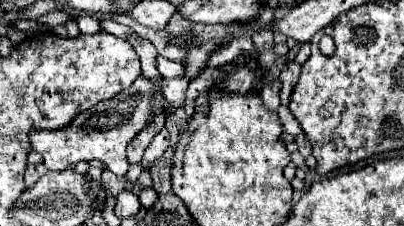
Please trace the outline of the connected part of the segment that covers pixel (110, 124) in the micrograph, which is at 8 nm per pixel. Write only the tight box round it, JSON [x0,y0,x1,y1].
[28,76,152,174]

